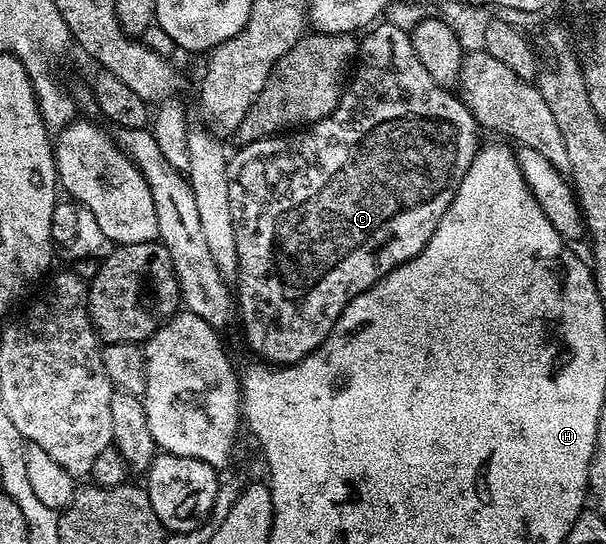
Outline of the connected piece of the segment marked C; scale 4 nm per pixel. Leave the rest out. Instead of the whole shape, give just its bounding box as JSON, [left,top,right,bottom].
[227,22,481,366]

